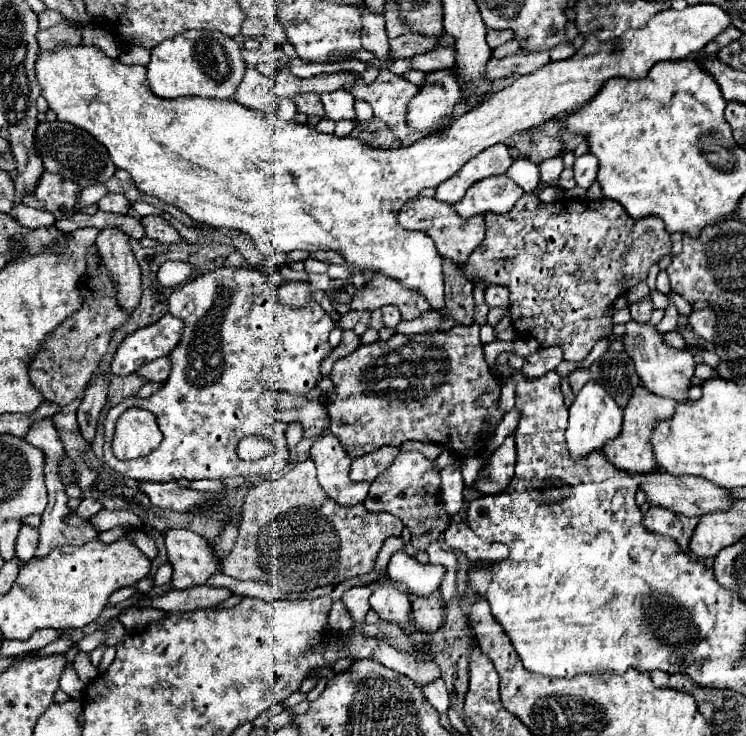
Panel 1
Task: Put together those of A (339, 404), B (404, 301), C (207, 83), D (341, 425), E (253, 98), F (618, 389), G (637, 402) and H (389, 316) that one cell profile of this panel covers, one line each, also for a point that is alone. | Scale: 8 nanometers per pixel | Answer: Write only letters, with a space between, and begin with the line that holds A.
A D
B
C
E
F
G
H

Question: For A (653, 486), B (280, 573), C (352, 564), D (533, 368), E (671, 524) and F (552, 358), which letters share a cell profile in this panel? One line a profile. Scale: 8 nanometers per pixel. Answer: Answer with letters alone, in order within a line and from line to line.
A
B C
D F
E

